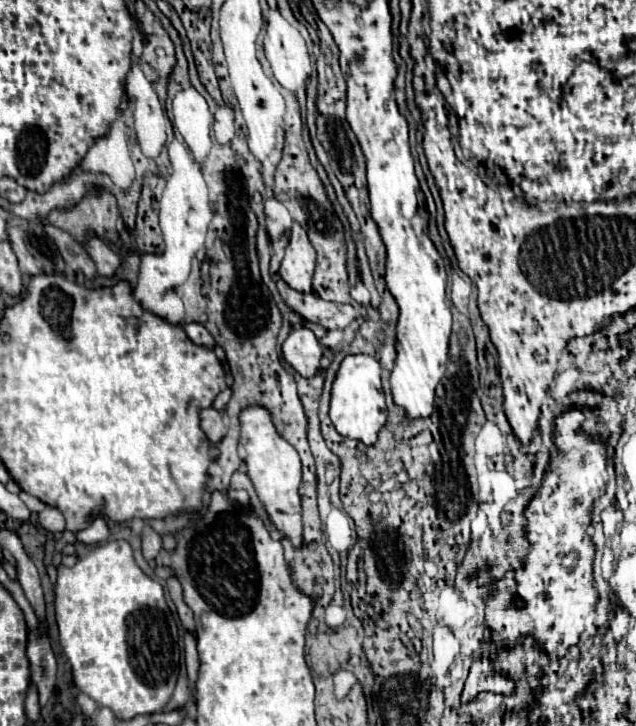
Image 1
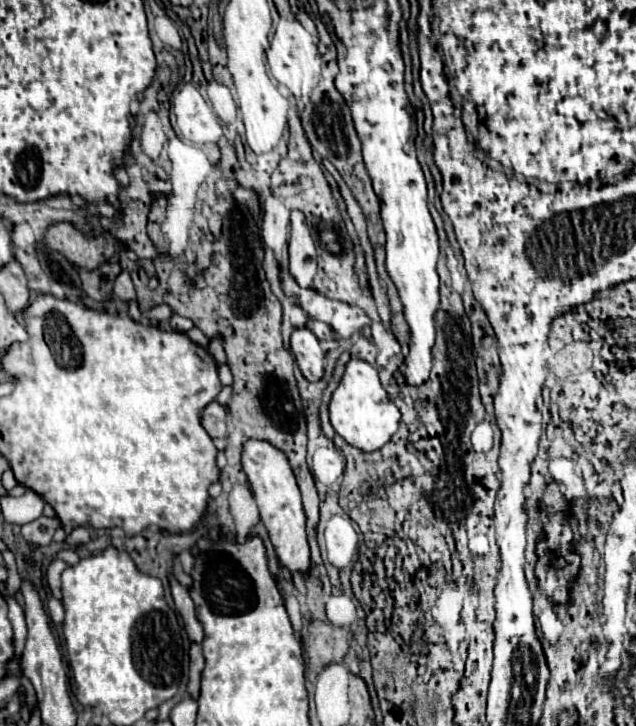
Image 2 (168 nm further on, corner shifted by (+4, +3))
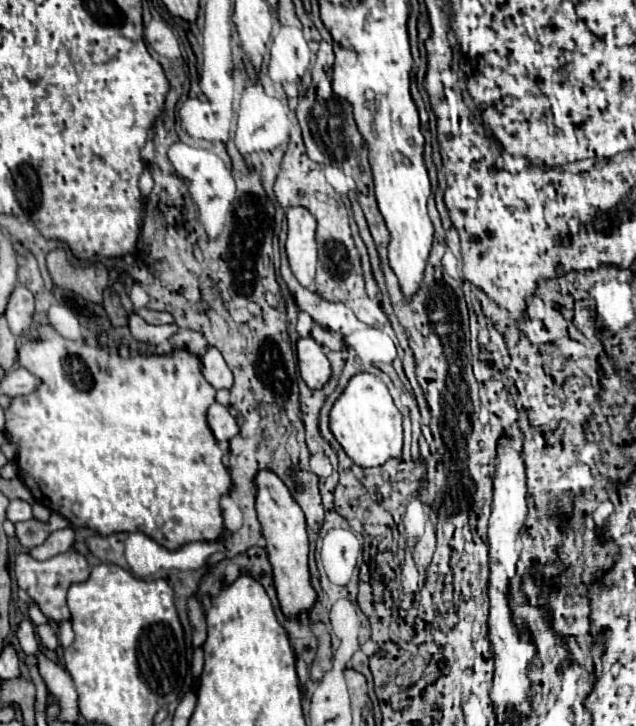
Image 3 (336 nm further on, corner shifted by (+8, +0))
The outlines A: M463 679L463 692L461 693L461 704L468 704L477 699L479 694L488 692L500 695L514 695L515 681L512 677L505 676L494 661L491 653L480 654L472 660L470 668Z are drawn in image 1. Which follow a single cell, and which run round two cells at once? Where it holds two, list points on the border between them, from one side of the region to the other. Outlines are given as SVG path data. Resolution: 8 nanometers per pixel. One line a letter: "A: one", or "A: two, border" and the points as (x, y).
A: one

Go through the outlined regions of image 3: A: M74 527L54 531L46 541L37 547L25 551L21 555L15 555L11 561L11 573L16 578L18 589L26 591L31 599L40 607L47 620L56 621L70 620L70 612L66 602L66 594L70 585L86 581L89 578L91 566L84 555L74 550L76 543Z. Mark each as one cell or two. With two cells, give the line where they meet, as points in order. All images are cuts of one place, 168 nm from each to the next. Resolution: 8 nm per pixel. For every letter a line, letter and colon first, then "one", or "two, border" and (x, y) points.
A: two, border (72, 548), (42, 560), (35, 559), (27, 552)

